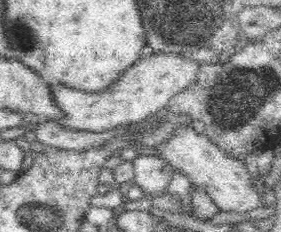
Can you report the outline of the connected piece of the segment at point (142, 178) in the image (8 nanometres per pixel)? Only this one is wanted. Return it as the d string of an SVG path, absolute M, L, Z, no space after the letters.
M138 156L134 158L134 182L150 198L156 192L168 190L174 178L174 168L160 156Z

